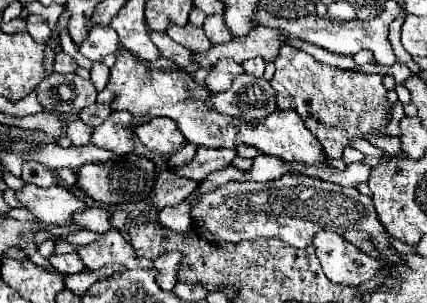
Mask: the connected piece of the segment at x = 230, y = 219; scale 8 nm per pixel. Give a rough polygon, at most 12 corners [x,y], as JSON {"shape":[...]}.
{"shape":[[311,176],[231,180],[191,202],[225,242],[321,230],[371,236],[401,262],[371,196]]}

